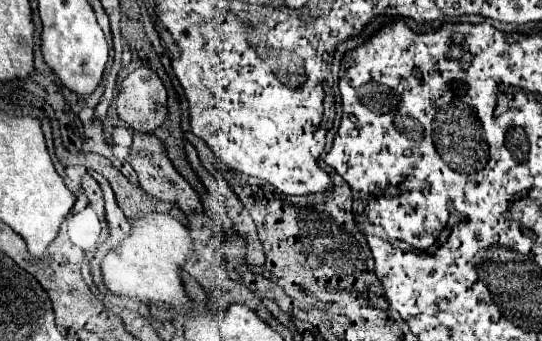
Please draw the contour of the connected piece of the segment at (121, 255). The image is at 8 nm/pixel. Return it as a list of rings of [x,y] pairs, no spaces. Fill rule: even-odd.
[[[150,213],[148,217],[130,219],[132,233],[102,259],[104,285],[126,297],[136,297],[144,303],[184,305],[188,297],[180,281],[180,265],[192,255],[192,239],[188,229],[170,213]]]

